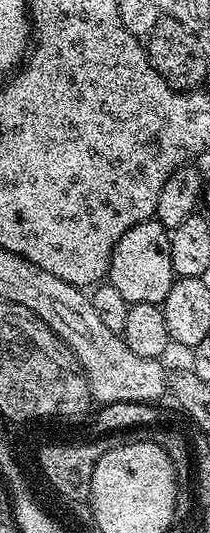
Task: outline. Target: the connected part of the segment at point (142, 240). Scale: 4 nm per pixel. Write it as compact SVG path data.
M156 220L135 224L119 240L109 265L108 281L119 288L119 293L130 302L164 303L175 281L171 264L171 234Z

